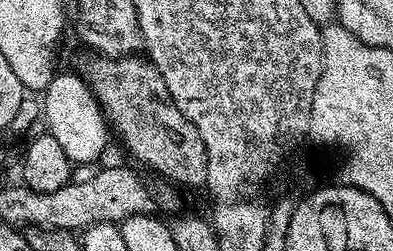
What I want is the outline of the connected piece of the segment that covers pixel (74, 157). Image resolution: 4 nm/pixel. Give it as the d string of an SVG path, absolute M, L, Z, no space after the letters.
M58 72L43 91L43 113L47 132L53 137L73 164L96 164L107 147L111 131L99 101L80 74Z

